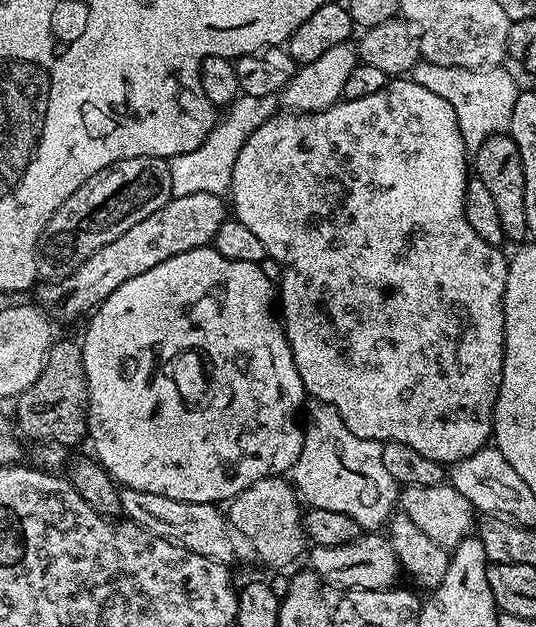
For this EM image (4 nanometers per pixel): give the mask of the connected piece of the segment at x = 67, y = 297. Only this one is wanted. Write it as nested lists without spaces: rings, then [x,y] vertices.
[[[197,192],[194,196],[173,196],[161,208],[157,208],[153,216],[145,216],[141,224],[133,224],[129,232],[117,236],[113,244],[105,244],[105,248],[93,252],[93,256],[89,256],[89,260],[85,260],[75,274],[70,274],[62,282],[48,281],[43,287],[40,285],[38,305],[55,320],[82,319],[90,315],[113,291],[121,288],[125,280],[133,280],[133,276],[141,276],[141,272],[149,272],[149,268],[157,268],[157,264],[165,264],[165,260],[181,256],[181,252],[211,246],[221,224],[228,218],[228,203],[220,195]]]

